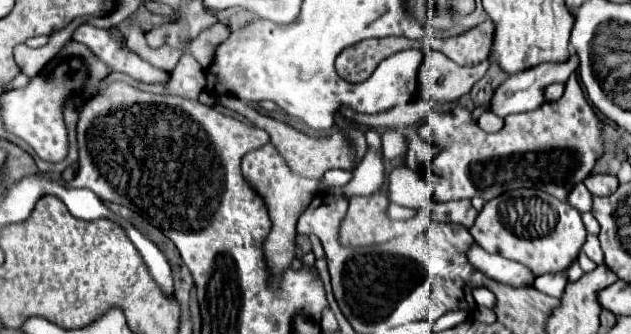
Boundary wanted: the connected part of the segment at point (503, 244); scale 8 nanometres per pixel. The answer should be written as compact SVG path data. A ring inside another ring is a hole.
M515 189L487 201L469 229L475 243L487 253L499 253L501 257L527 265L533 275L565 271L579 255L587 231L581 221L581 213L569 203L555 199L539 189Z

